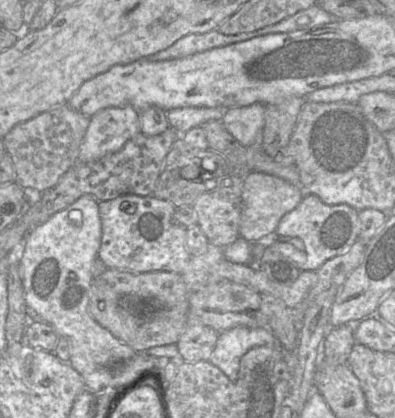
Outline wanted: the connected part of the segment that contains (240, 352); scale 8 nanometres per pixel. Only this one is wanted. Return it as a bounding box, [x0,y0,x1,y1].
[208,326,279,382]

